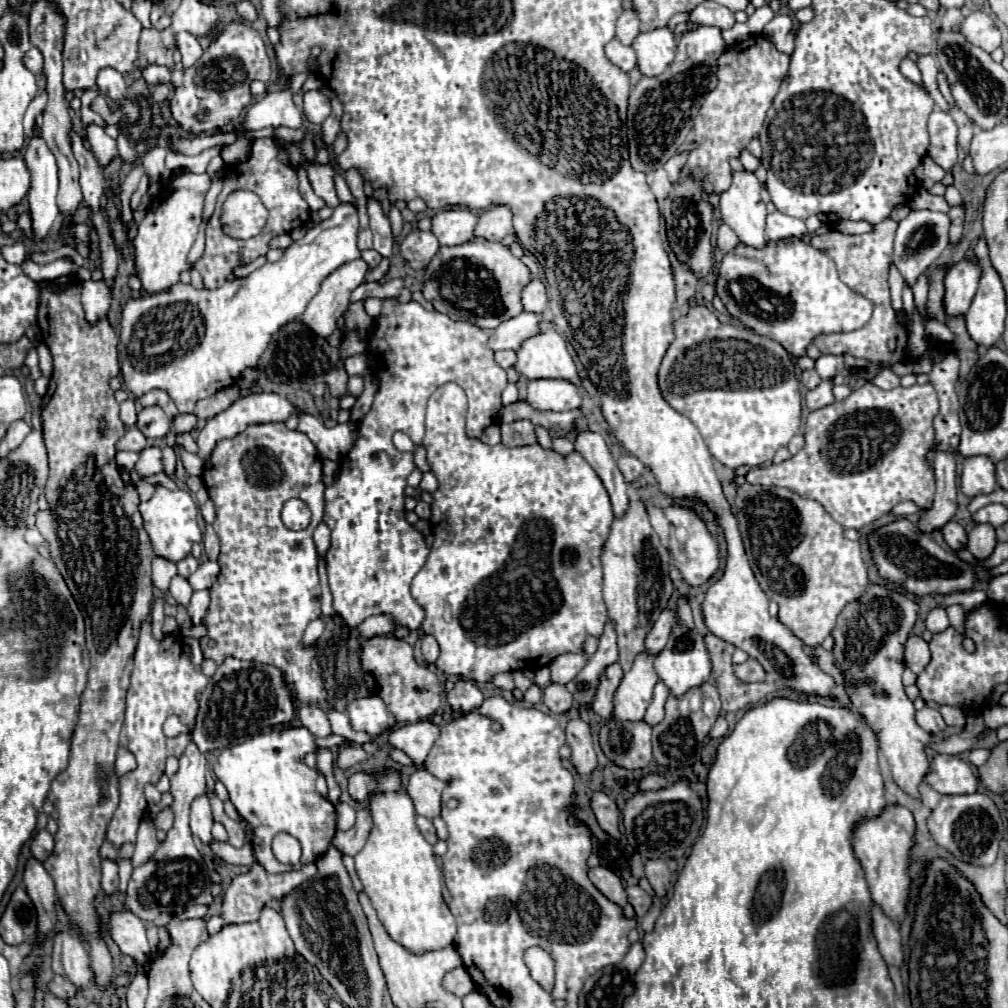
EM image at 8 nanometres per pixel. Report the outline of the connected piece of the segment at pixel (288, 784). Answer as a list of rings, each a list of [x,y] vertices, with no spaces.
[[[304,726],[282,728],[226,748],[214,762],[216,778],[228,788],[232,804],[252,830],[256,862],[270,874],[292,870],[292,866],[280,864],[272,854],[272,838],[278,832],[288,832],[302,844],[302,864],[318,860],[334,838],[336,808],[314,790],[318,772],[304,764],[304,756],[316,750],[316,736]]]

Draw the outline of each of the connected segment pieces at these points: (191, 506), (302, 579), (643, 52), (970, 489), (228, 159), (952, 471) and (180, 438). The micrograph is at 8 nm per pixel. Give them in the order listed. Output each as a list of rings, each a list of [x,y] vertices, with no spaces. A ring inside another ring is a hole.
[[[158,486],[154,496],[148,502],[140,504],[140,512],[144,518],[144,528],[152,542],[152,550],[156,556],[166,558],[170,562],[180,562],[190,554],[192,544],[202,542],[202,530],[198,524],[198,506],[186,490],[168,490]]]
[[[272,422],[272,424],[252,424],[238,436],[230,440],[220,440],[216,444],[212,456],[204,464],[202,480],[206,484],[208,496],[212,498],[216,506],[216,520],[212,528],[216,530],[220,538],[220,574],[216,584],[210,588],[210,608],[204,618],[208,626],[208,634],[200,638],[200,648],[204,652],[204,658],[212,658],[214,662],[222,662],[226,656],[242,658],[242,660],[254,660],[264,664],[274,664],[280,668],[286,676],[286,682],[294,686],[296,696],[302,702],[320,706],[332,724],[332,732],[338,736],[346,736],[352,744],[366,744],[374,742],[372,736],[366,732],[360,732],[360,738],[352,736],[352,726],[346,714],[340,714],[326,704],[326,690],[322,688],[320,680],[320,668],[314,660],[314,652],[300,650],[300,638],[308,626],[308,622],[316,620],[320,616],[320,580],[316,570],[318,552],[312,540],[312,532],[316,530],[318,522],[324,516],[324,482],[322,482],[322,460],[318,458],[316,446],[304,436],[300,430],[288,430],[284,422]],[[288,498],[300,498],[308,500],[308,506],[312,510],[312,522],[306,530],[294,532],[288,530],[280,520],[282,504]]]
[[[668,28],[640,32],[632,42],[632,48],[644,76],[660,76],[660,72],[664,72],[664,68],[668,68],[676,56],[676,40]]]
[[[970,456],[962,466],[962,492],[970,498],[990,494],[996,488],[994,462],[988,456]]]
[[[238,132],[238,140],[232,146],[222,148],[222,160],[226,164],[238,164],[240,160],[246,160],[250,152],[250,140],[244,140],[242,132]]]
[[[936,450],[936,496],[934,506],[926,516],[920,518],[920,528],[924,532],[942,528],[956,512],[956,452],[954,450]]]
[[[184,432],[184,434],[176,434],[176,444],[178,444],[178,446],[182,446],[184,450],[192,452],[192,454],[196,454],[196,452],[198,452],[198,446],[196,446],[196,442],[192,440],[192,436],[190,436],[188,432]]]

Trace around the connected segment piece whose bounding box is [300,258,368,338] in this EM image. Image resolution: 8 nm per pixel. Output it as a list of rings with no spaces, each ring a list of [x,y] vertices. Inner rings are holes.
[[[358,258],[338,266],[320,286],[318,294],[310,300],[306,312],[302,314],[302,322],[312,328],[318,336],[328,338],[336,330],[336,322],[344,316],[350,294],[356,290],[368,274],[368,264]]]

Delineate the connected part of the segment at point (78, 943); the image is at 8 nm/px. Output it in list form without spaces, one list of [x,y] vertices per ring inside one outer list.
[[[62,930],[54,938],[52,970],[54,974],[66,976],[78,988],[92,984],[94,972],[88,964],[88,952],[82,938],[74,930]]]

